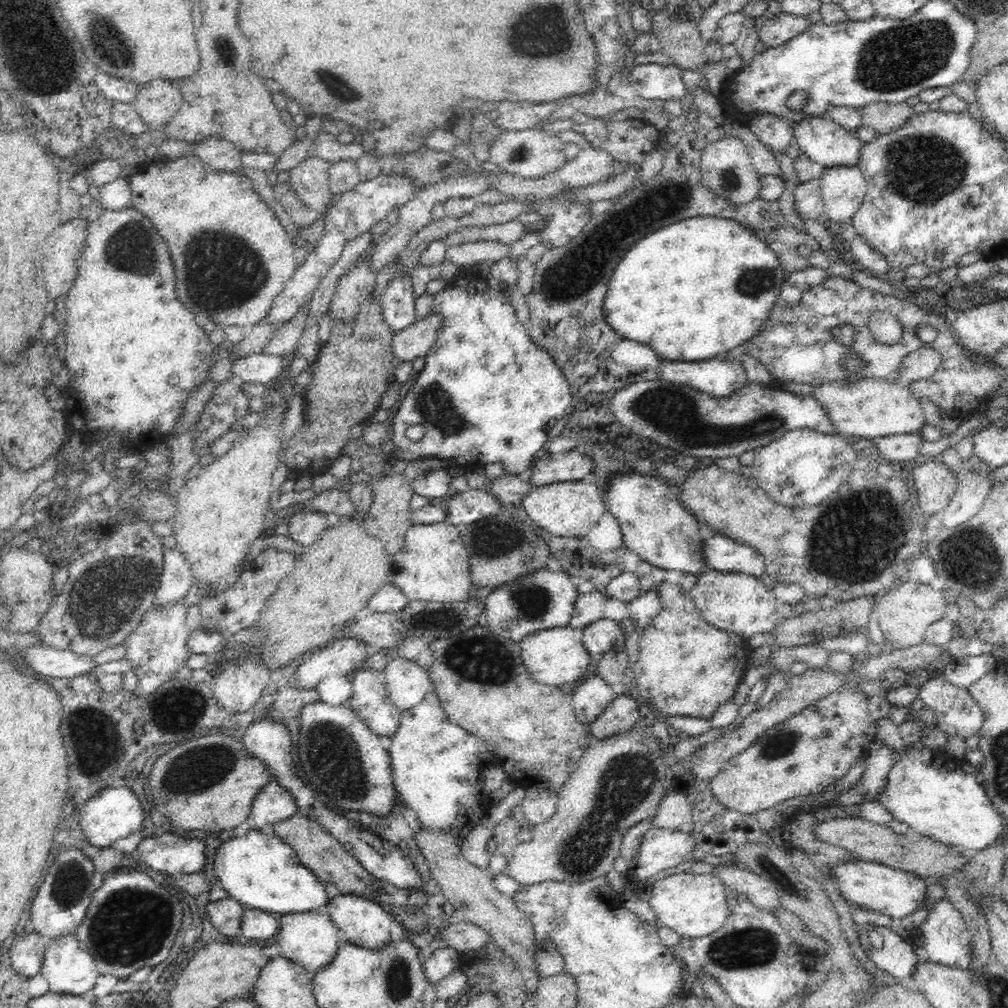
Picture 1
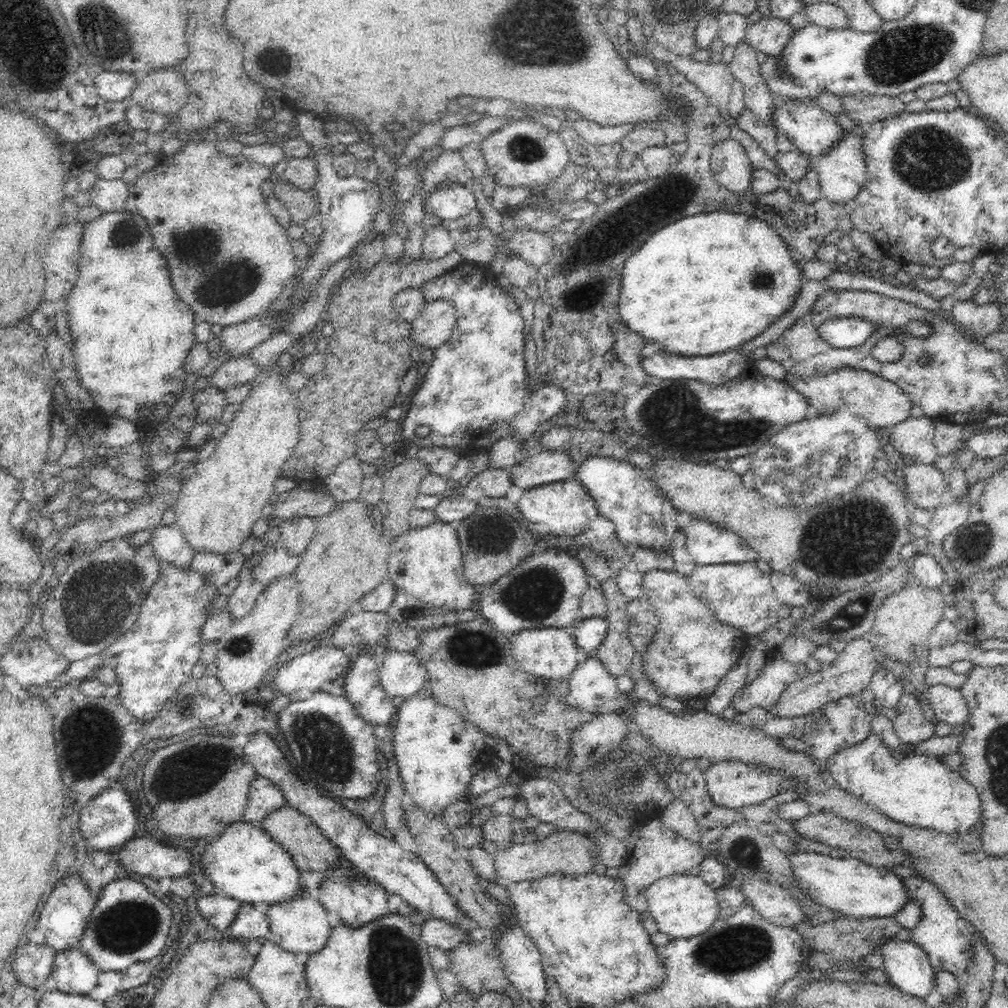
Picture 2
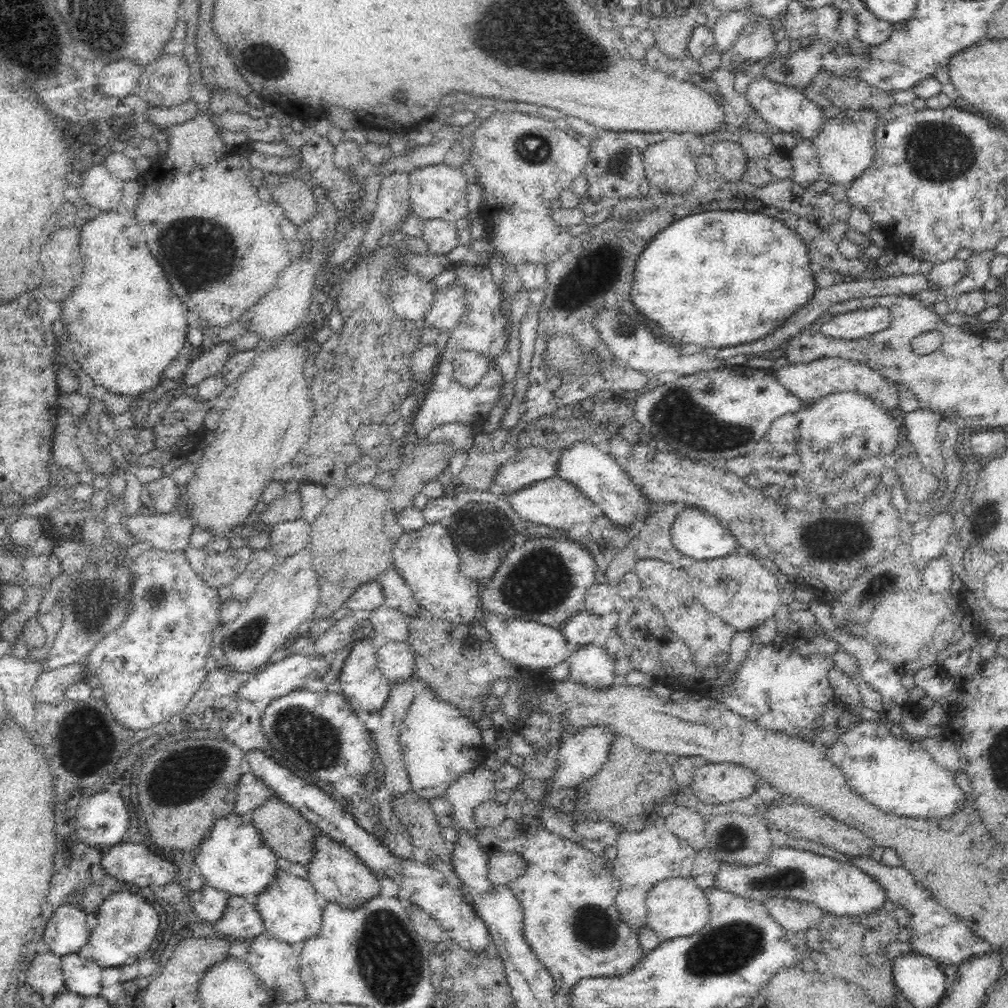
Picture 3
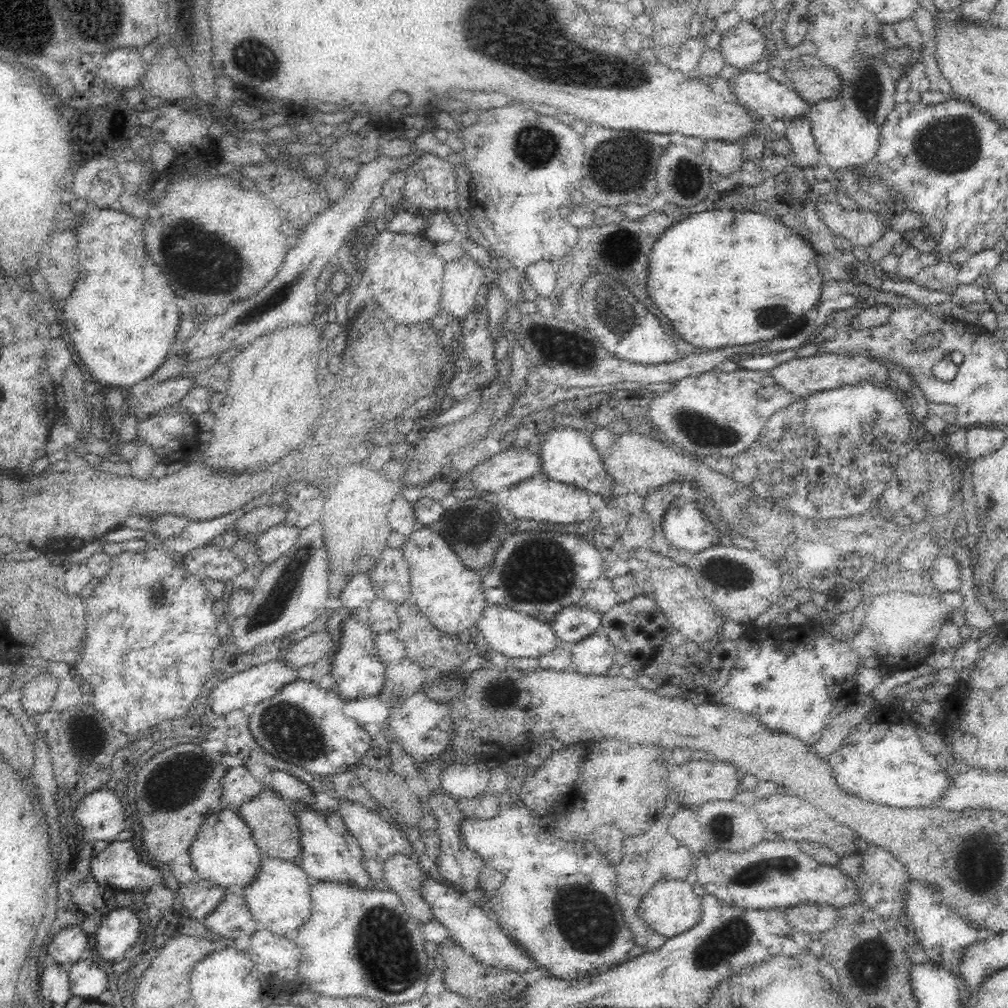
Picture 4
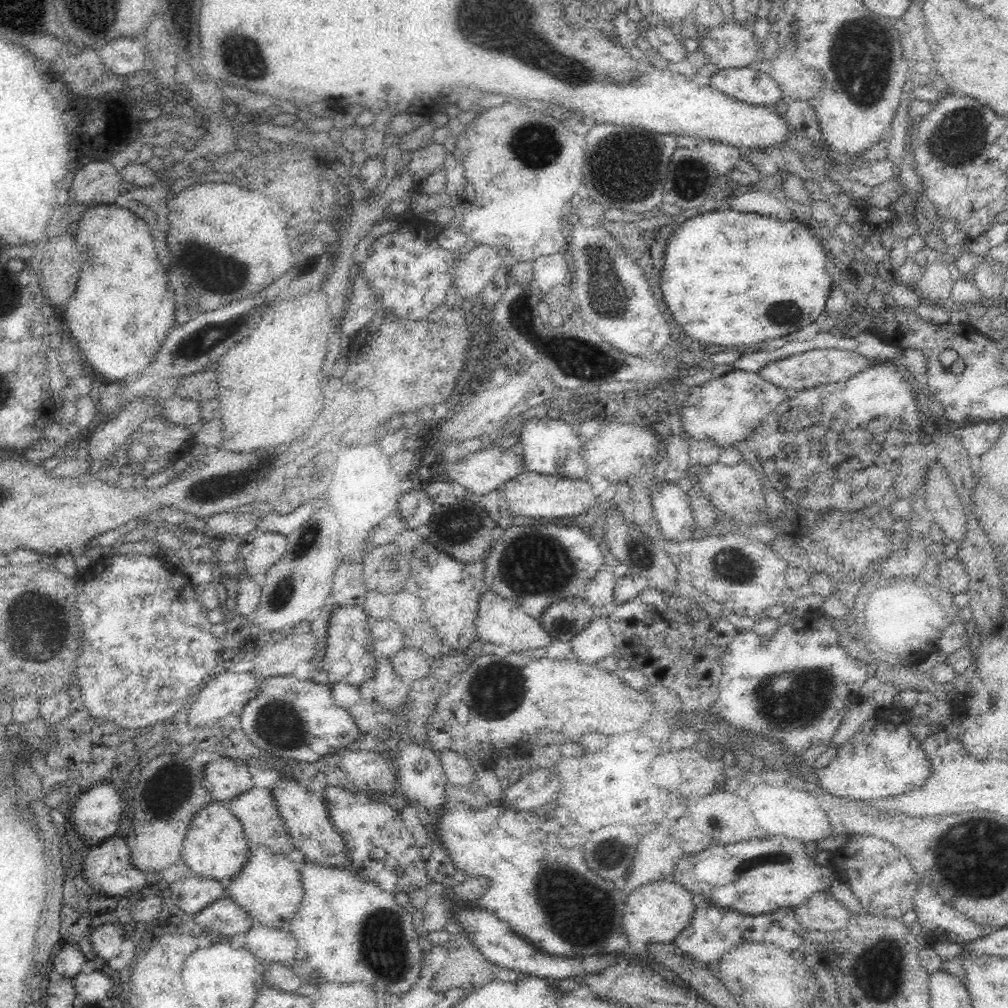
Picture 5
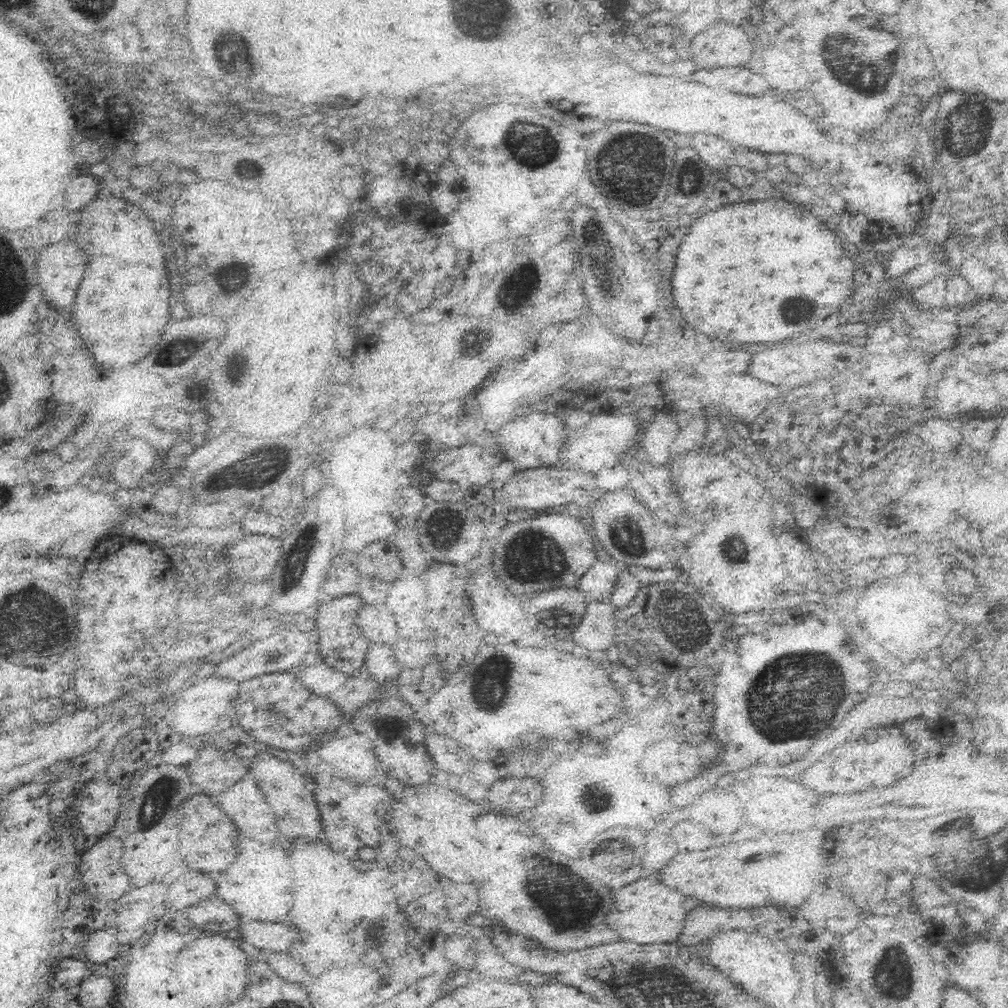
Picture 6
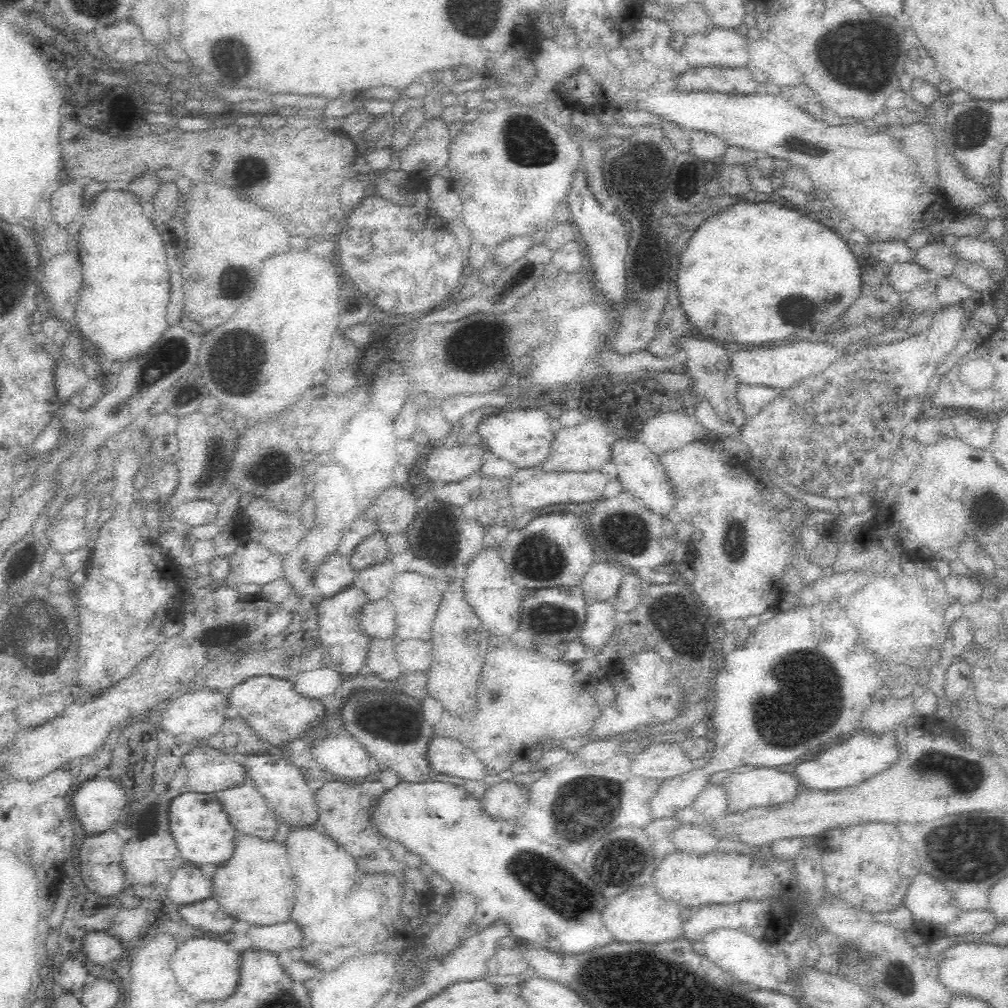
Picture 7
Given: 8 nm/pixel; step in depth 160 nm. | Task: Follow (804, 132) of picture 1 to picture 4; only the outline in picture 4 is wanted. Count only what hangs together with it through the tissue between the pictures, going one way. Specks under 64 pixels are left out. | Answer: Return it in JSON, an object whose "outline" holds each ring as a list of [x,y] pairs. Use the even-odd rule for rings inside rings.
{"outline":[[[741,70],[733,77],[726,77],[725,81],[727,81],[725,87],[736,95],[739,105],[752,109],[752,112],[758,118],[771,115],[783,121],[796,120],[797,118],[806,118],[812,108],[791,86],[776,81],[768,73],[758,74],[752,71]]]}

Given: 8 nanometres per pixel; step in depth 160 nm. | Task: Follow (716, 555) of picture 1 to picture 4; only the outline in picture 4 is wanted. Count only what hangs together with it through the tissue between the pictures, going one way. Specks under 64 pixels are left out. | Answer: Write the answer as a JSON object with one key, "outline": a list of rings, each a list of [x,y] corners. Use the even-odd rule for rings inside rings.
{"outline":[[[690,497],[675,498],[667,506],[661,527],[675,549],[690,554],[718,545],[718,536],[723,534],[708,522]]]}

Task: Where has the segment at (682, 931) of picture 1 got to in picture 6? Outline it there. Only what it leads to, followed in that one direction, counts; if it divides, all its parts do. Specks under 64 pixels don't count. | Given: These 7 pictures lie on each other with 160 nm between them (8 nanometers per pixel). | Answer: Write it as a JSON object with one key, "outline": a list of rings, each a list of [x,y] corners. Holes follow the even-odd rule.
{"outline":[[[642,880],[636,882],[634,890],[636,892],[616,894],[615,905],[610,913],[610,924],[613,924],[614,930],[620,934],[620,940],[645,945],[678,943],[692,904],[684,904],[687,899],[664,886],[663,882]]]}

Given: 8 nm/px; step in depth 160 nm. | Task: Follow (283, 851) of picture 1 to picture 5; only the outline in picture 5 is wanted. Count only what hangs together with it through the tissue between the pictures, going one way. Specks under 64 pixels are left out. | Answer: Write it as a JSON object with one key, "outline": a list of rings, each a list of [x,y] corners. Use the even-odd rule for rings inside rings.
{"outline":[[[210,801],[191,818],[181,858],[193,874],[227,883],[246,866],[251,855],[250,848],[242,823],[224,803]]]}

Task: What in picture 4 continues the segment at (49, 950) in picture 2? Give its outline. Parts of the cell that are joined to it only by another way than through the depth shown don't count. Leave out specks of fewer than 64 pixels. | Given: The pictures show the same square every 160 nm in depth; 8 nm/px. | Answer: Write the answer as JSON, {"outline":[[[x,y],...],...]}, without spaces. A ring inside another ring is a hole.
{"outline":[[[52,964],[44,968],[40,977],[42,994],[52,1000],[54,1004],[66,1005],[72,996],[70,990],[70,964]]]}

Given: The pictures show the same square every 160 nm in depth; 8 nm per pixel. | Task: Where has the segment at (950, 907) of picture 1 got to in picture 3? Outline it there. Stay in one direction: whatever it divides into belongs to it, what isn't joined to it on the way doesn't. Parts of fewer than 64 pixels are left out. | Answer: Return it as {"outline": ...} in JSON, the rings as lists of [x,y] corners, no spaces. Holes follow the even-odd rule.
{"outline":[[[868,855],[851,857],[849,862],[884,888],[887,900],[892,901],[898,908],[906,908],[911,914],[907,925],[911,932],[909,943],[914,952],[933,958],[944,969],[948,965],[960,966],[973,956],[985,955],[992,951],[992,945],[988,941],[970,930],[958,915],[952,914],[945,906],[938,904],[931,892],[920,885],[903,867],[883,866]]]}

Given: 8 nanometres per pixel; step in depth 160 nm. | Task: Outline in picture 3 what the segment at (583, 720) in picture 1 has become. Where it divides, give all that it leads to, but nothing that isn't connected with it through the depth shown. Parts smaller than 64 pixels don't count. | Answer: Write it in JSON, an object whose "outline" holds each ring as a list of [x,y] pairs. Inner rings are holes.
{"outline":[[[588,644],[572,653],[569,678],[590,688],[605,689],[614,684],[614,662],[604,646]]]}

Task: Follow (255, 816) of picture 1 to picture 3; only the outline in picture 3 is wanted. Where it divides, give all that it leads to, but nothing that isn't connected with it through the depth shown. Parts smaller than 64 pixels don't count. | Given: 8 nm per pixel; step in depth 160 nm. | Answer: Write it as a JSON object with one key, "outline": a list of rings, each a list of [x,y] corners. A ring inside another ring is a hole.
{"outline":[[[251,771],[242,773],[236,785],[236,804],[234,813],[249,817],[253,810],[262,806],[270,797],[274,796],[271,788],[268,788]]]}

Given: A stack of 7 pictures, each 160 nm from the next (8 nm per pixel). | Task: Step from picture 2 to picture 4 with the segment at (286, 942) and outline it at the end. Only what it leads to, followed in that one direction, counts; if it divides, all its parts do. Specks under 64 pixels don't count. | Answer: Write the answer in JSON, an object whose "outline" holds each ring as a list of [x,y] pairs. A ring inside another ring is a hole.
{"outline":[[[261,857],[260,870],[254,880],[239,892],[260,928],[284,936],[301,927],[311,915],[311,885],[308,874],[298,865],[276,857]]]}

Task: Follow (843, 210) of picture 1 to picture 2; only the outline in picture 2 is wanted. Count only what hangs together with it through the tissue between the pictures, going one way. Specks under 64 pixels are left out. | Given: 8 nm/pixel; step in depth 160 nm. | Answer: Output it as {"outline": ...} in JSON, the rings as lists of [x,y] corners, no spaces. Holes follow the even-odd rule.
{"outline":[[[844,131],[842,138],[838,140],[838,145],[830,147],[825,153],[816,156],[808,156],[810,166],[819,175],[821,186],[821,196],[844,207],[849,200],[852,200],[864,185],[867,178],[866,162],[863,150],[864,134],[854,134],[854,132]]]}

